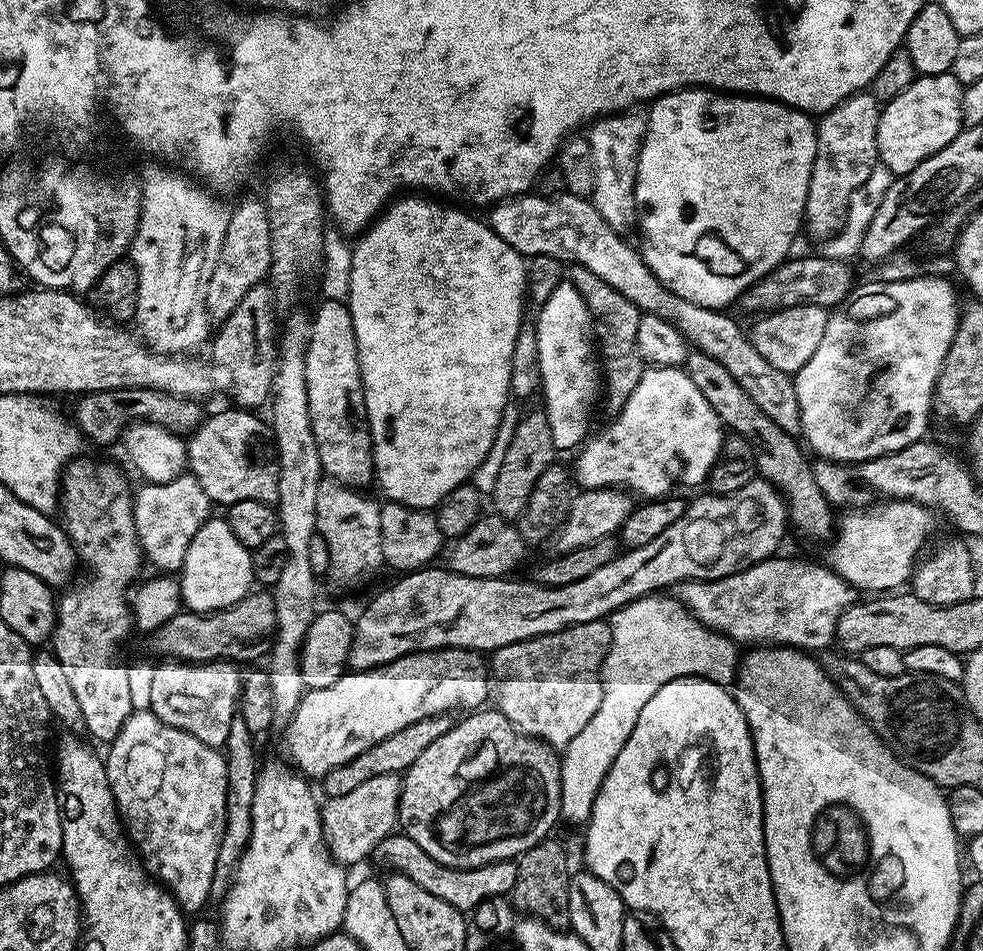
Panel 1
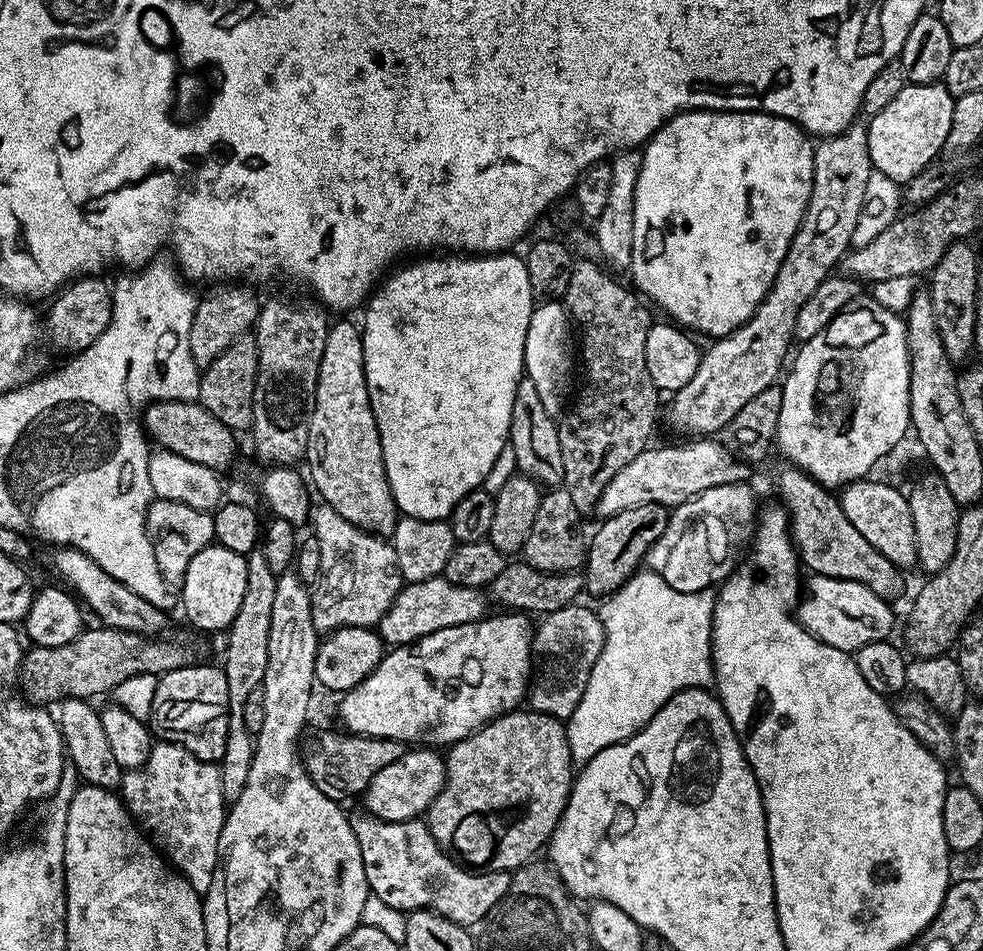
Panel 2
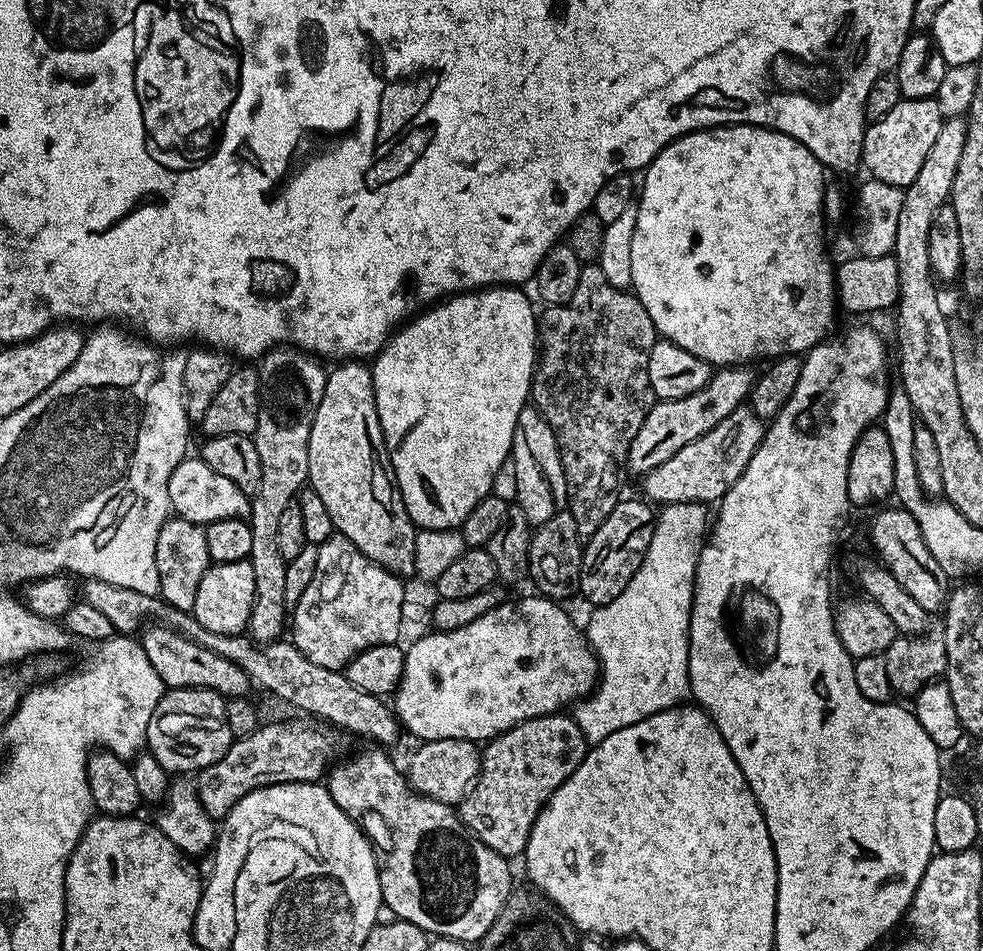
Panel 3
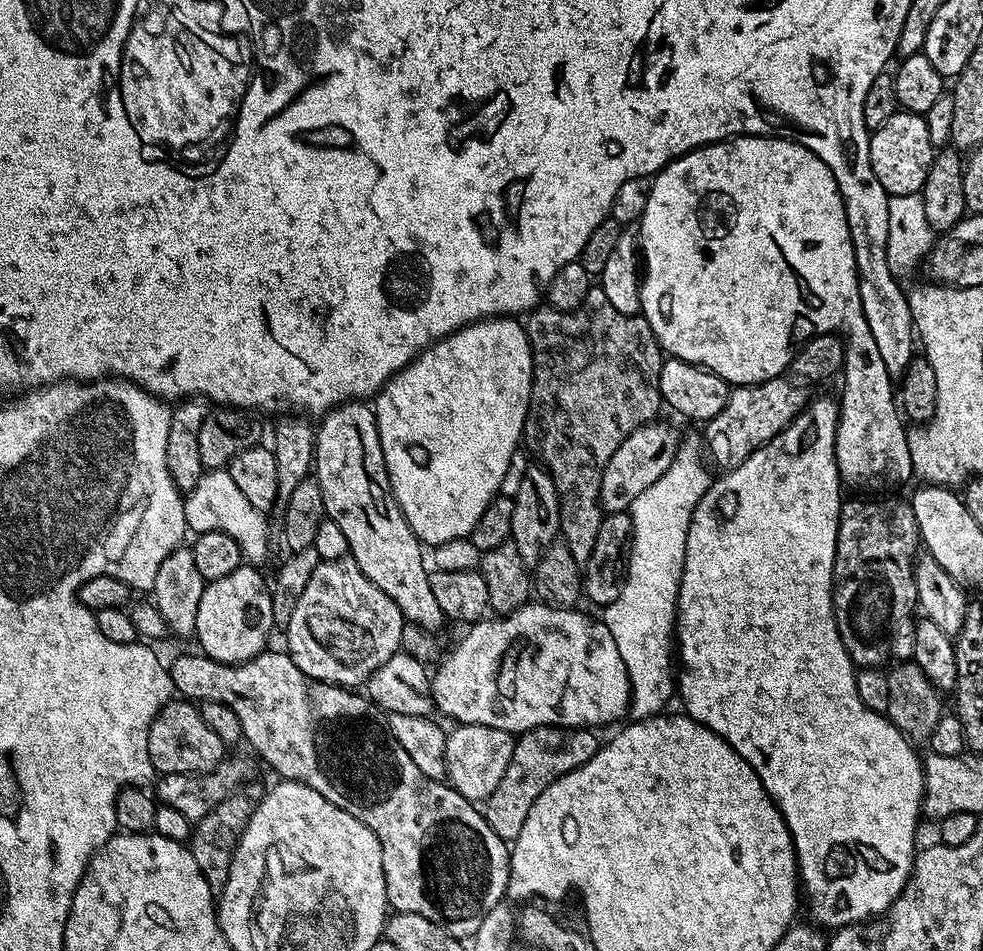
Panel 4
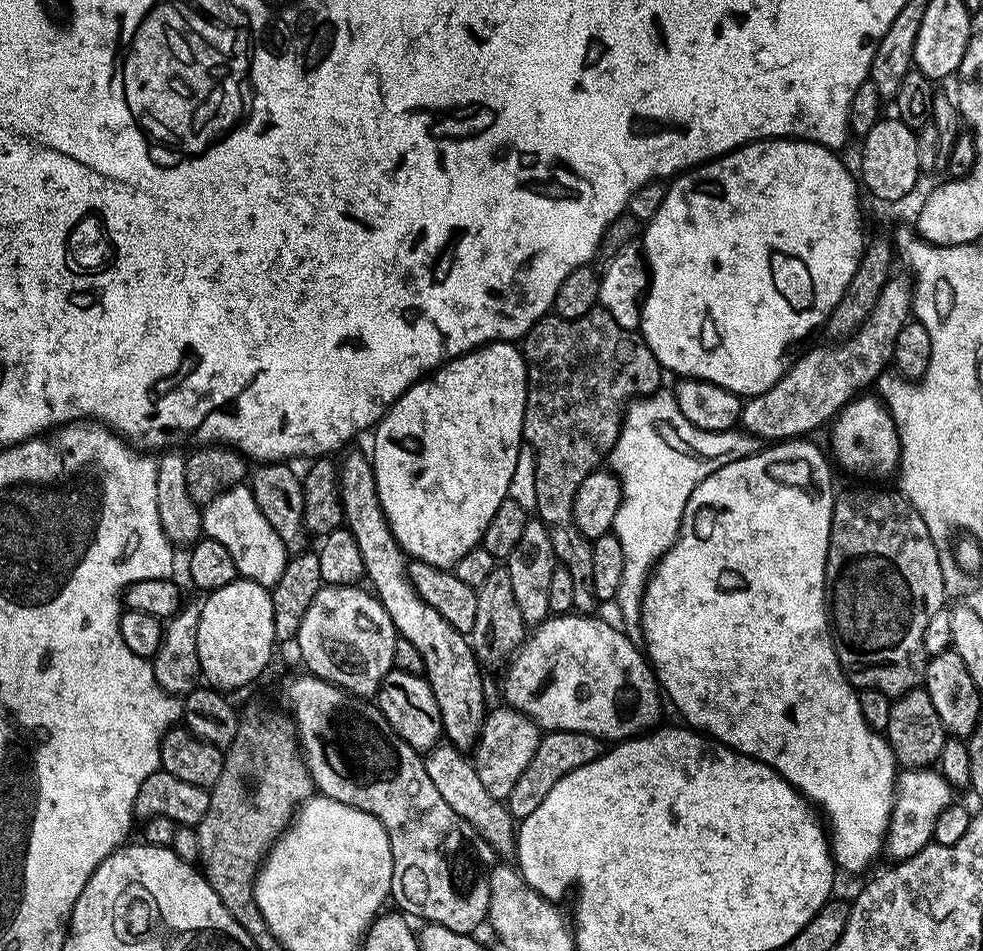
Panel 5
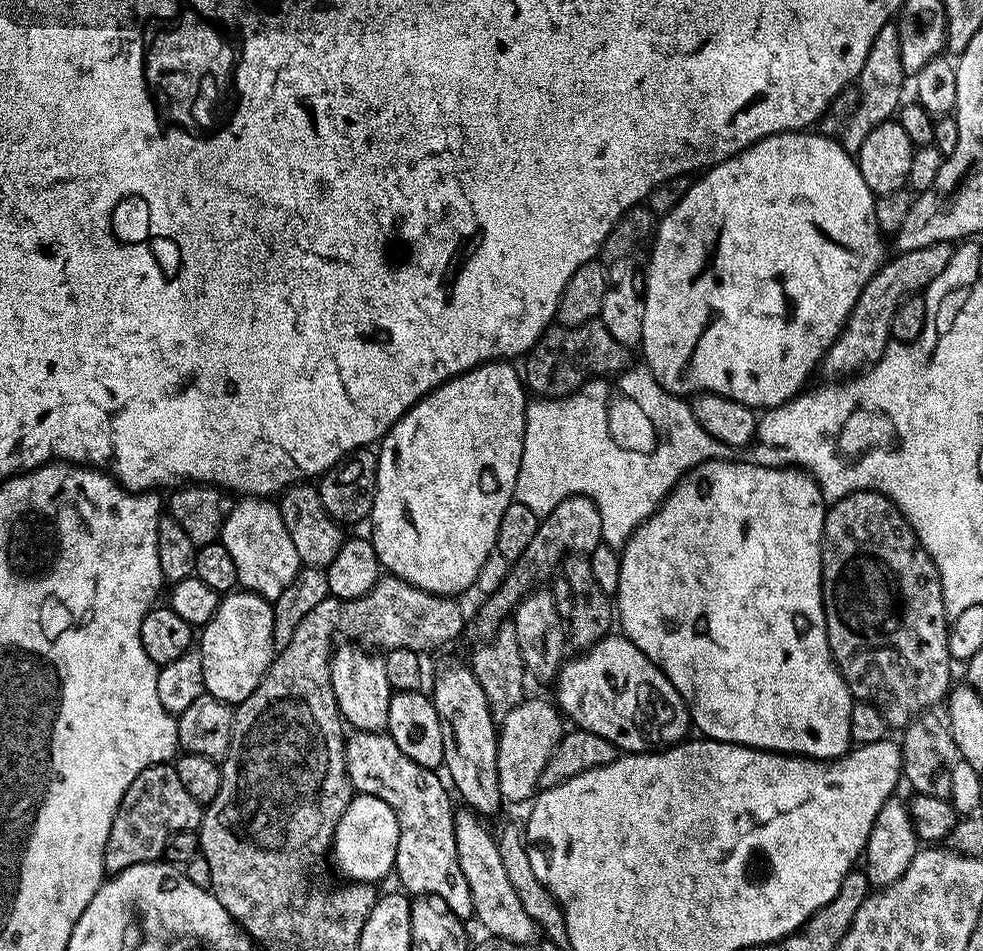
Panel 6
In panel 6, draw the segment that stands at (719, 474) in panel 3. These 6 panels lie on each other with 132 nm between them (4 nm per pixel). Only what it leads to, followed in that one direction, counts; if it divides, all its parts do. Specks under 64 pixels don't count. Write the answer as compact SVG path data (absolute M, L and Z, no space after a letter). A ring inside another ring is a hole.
M951 243L931 244L913 252L900 252L896 257L881 264L880 268L866 282L854 310L848 316L840 337L828 347L822 361L822 372L828 378L848 378L869 366L877 364L888 349L892 334L892 319L898 306L910 296L923 293L942 270L946 270L954 251Z

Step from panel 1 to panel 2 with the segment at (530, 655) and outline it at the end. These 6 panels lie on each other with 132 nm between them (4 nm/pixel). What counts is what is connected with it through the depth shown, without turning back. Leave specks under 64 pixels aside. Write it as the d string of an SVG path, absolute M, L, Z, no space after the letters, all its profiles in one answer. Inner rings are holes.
M580 602L562 606L562 610L549 612L541 620L544 621L541 624L537 623L532 633L534 679L528 690L526 704L533 712L550 714L556 720L567 722L572 719L574 710L578 710L578 702L582 702L586 682L590 682L590 670L594 670L594 662L598 662L598 654L602 654L604 627L600 621L599 611L595 607L583 608Z

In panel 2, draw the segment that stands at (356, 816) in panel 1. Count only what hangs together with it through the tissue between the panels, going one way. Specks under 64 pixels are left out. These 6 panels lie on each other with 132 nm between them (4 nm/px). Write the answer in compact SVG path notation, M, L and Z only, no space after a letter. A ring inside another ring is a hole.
M416 746L405 751L404 756L398 758L398 762L390 762L390 766L378 770L378 774L374 774L374 778L368 784L368 791L362 796L362 800L368 803L367 811L379 820L390 822L423 817L434 798L444 788L446 760L441 753L439 756L436 752L439 751L428 746Z

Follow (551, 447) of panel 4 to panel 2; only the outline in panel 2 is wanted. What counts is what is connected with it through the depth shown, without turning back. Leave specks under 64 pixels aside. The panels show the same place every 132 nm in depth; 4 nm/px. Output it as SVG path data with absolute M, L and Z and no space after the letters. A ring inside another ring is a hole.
M580 259L573 263L570 286L562 301L569 317L580 323L578 344L584 347L584 368L588 371L588 385L558 424L564 471L562 486L581 514L591 513L602 490L606 490L606 482L649 447L648 439L656 428L658 397L650 370L646 370L646 334L654 323L653 317L648 317L635 291L623 288L611 271L597 264Z

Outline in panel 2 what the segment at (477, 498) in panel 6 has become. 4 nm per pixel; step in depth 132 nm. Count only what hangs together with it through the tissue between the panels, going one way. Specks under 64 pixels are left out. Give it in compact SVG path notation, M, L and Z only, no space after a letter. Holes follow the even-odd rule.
M505 250L499 254L468 254L463 258L456 254L444 254L441 255L444 257L439 260L436 257L439 255L428 254L423 258L413 259L416 261L409 268L398 269L397 267L389 271L363 305L364 373L368 397L382 442L386 478L390 482L390 490L394 494L397 509L405 516L423 520L448 520L454 506L458 506L458 502L462 502L466 494L477 491L483 485L486 474L490 474L490 466L494 466L498 454L502 454L502 450L509 447L508 431L514 410L514 394L518 390L518 382L526 376L524 347L534 307L534 297L530 290L530 274L526 274L523 259L519 255L511 256L512 254L511 251Z

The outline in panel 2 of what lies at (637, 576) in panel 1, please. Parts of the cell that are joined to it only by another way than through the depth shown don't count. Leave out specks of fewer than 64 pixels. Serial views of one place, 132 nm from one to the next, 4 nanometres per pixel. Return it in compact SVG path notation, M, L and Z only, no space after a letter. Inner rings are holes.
M745 482L714 486L671 509L666 530L662 530L648 551L647 571L659 572L674 590L683 592L697 592L723 584L749 551L758 523L756 496L750 485ZM435 576L422 582L405 583L394 598L390 610L386 610L386 614L380 619L378 635L388 646L413 644L426 634L482 620L489 612L489 601L481 589L458 586L451 584L443 576Z

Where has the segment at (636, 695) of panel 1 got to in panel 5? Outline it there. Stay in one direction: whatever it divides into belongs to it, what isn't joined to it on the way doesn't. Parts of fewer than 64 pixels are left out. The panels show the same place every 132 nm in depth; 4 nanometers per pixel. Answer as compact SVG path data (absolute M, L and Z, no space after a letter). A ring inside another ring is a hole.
M661 390L651 396L636 398L629 403L622 413L618 442L610 453L610 468L620 479L620 489L624 497L618 506L618 514L614 514L612 532L622 542L622 554L626 558L622 565L622 582L618 585L618 594L614 601L615 607L620 607L624 620L632 626L640 623L640 607L644 591L648 585L648 578L653 568L670 550L672 543L680 534L680 523L686 510L686 502L690 502L690 494L714 470L722 470L730 462L738 462L742 458L752 456L762 447L757 437L743 431L711 432L698 430L694 422L689 422L678 410L678 402L671 391Z

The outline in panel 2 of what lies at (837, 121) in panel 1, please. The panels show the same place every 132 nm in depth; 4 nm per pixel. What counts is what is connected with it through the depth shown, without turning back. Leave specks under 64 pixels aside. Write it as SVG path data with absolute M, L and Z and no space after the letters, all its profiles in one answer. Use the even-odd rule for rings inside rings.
M853 122L846 130L823 137L815 145L810 202L786 250L786 258L752 317L730 335L709 343L712 345L703 349L698 374L671 397L668 420L678 431L693 432L691 435L696 438L719 433L750 398L781 379L789 359L788 343L793 343L796 335L798 310L806 306L806 298L818 290L821 282L837 271L840 261L853 247L854 226L858 226L862 214L866 182L870 182L872 171L868 130L863 123Z

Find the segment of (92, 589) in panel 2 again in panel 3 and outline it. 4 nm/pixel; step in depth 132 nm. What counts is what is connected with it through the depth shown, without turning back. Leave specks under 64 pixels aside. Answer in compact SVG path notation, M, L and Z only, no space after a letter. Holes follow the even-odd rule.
M152 624L143 629L139 637L140 644L146 650L146 658L150 658L150 666L162 678L165 689L170 688L205 688L214 690L219 696L231 698L233 696L248 696L250 681L240 667L222 658L213 651L205 650L197 643L190 642L174 630L161 624Z

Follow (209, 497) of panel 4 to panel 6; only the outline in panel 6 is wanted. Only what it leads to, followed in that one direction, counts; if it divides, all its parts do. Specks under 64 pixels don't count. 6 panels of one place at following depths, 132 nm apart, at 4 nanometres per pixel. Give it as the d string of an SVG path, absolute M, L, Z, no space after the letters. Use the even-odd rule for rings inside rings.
M244 498L241 501L241 504L240 501L233 503L231 512L224 517L219 543L230 550L230 558L234 558L234 566L238 566L239 587L271 602L300 573L302 565L298 550L294 550L286 522L282 522L279 503L268 498Z

